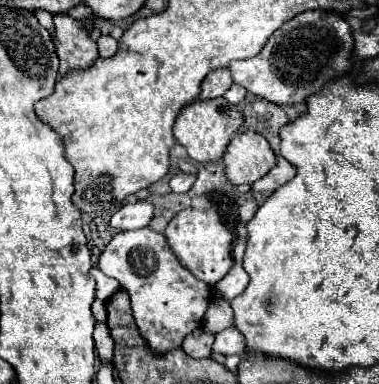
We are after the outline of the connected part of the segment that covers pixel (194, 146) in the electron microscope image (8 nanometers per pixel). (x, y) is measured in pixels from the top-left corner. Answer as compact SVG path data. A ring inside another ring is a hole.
M225 97L207 99L207 101L197 99L179 113L179 117L173 125L173 133L175 133L177 143L181 143L187 149L187 153L193 161L215 163L215 161L221 161L229 141L233 139L237 129L243 125L243 121L245 121L243 113L235 105L227 103Z

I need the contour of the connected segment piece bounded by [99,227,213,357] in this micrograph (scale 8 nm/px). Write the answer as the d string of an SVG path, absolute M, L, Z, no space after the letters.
M149 227L113 235L111 243L99 257L99 269L117 279L129 293L135 325L155 357L163 357L171 349L179 349L183 339L201 327L213 299L211 287L183 269L183 265L171 255L167 239Z

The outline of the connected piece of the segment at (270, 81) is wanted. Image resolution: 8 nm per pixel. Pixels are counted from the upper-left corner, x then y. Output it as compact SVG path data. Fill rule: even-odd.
M315 9L303 11L301 15L285 21L255 57L233 61L229 65L229 71L237 85L245 87L249 93L261 99L267 99L277 105L303 103L311 93L319 91L331 77L337 77L351 69L351 51L353 35L349 23L335 11L331 13Z

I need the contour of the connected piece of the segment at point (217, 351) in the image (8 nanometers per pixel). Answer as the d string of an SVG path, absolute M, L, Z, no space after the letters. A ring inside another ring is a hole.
M231 327L231 329L225 329L221 333L215 335L215 343L213 343L213 349L211 349L211 355L245 355L247 351L247 345L245 345L245 339L243 335Z

